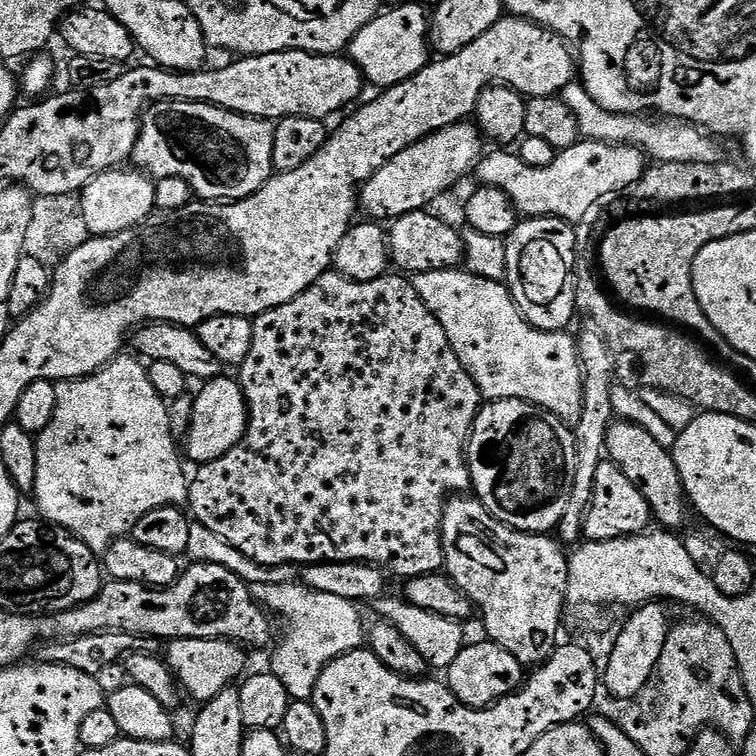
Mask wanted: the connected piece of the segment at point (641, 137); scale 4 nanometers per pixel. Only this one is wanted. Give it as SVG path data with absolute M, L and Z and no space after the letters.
M580 82L568 84L563 90L562 99L566 106L570 106L574 118L578 118L580 135L585 140L597 140L614 145L628 144L632 148L640 149L657 164L665 164L666 162L721 163L720 148L716 145L719 143L711 135L701 131L699 127L687 122L673 122L668 118L653 118L648 114L611 112L598 106L598 102L594 102L594 98L590 98L588 89Z

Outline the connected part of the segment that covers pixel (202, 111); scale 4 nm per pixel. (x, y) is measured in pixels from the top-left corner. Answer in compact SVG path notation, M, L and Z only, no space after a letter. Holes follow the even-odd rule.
M160 100L144 113L131 163L157 181L184 179L204 202L244 200L274 174L273 125L213 104ZM136 163L136 164L135 164Z

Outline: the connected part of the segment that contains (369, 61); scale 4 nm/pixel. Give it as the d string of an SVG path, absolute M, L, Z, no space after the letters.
M400 4L397 8L381 11L351 40L346 49L349 60L353 60L360 67L360 73L364 76L369 85L372 84L376 90L393 88L410 78L414 74L421 72L430 63L430 33L432 31L432 21L429 9L424 9L420 4Z

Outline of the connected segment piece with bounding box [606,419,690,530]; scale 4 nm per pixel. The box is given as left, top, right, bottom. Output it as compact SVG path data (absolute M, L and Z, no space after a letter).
M617 419L608 430L606 452L611 463L618 464L622 474L626 474L626 478L638 486L652 508L653 517L657 521L661 520L665 529L680 530L676 528L687 522L690 501L684 494L684 483L671 451L660 446L642 426Z

